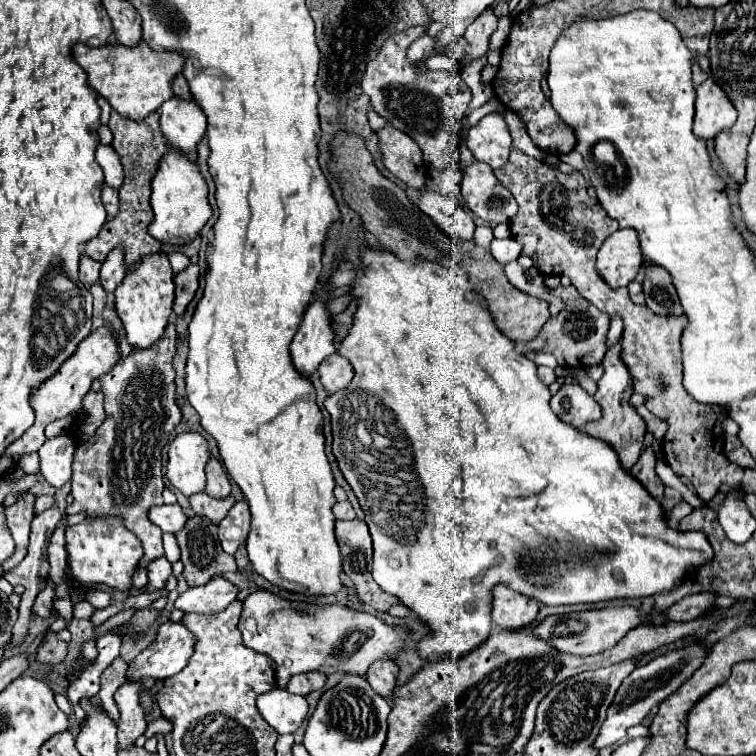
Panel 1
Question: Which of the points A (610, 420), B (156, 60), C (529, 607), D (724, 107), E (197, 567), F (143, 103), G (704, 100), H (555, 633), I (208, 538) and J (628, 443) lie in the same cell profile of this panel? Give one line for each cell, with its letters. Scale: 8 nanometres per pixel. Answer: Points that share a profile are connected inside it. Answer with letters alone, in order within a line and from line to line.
A J
B F
C
D G
E I
H

